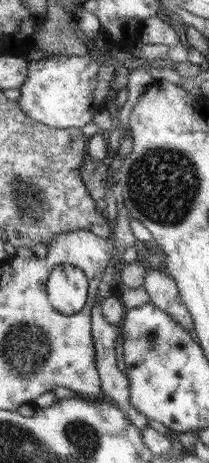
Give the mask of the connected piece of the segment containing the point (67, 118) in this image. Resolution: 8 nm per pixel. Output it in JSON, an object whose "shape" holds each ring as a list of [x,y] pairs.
{"shape":[[[55,54],[43,60],[30,60],[27,79],[18,87],[21,96],[17,103],[21,111],[37,123],[55,129],[82,128],[91,123],[95,113],[105,108],[113,76],[113,67],[88,55]]]}

